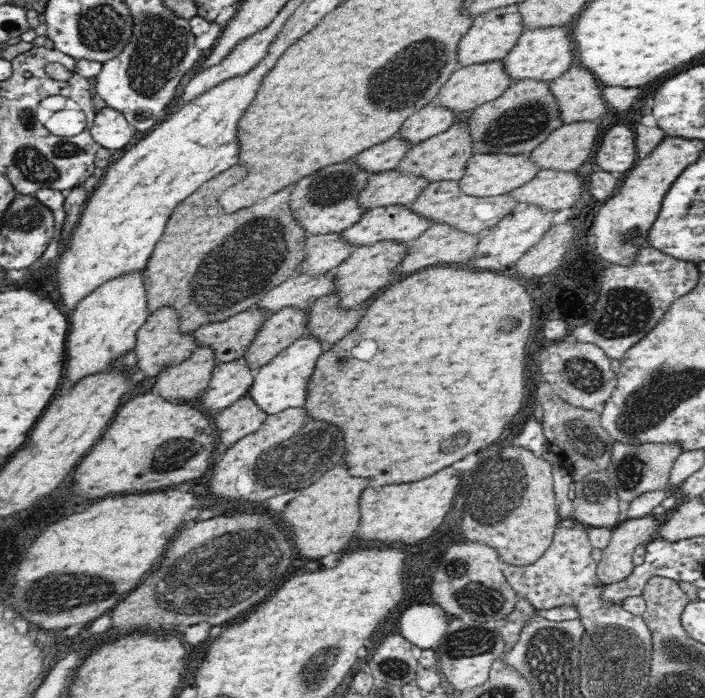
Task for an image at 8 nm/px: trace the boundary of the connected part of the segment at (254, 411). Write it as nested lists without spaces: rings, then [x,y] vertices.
[[[250,392],[218,410],[216,426],[220,428],[221,446],[228,448],[244,435],[256,432],[268,415],[268,411],[258,405]]]

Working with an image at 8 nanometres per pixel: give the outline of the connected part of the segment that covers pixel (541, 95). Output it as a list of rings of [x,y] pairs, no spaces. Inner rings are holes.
[[[521,78],[502,96],[476,107],[467,116],[475,132],[474,153],[531,154],[544,140],[565,122],[560,101],[552,91],[551,80]]]

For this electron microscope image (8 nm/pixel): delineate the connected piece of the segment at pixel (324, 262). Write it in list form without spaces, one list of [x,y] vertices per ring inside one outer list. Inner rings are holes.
[[[330,231],[325,233],[310,234],[307,240],[308,258],[300,270],[319,273],[338,267],[356,250],[358,246],[343,235],[343,231]]]

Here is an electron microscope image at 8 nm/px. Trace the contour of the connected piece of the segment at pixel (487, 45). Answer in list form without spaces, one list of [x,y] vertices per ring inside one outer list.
[[[515,2],[508,6],[489,8],[487,11],[476,15],[473,25],[460,42],[461,66],[505,58],[507,54],[518,44],[520,36],[526,31],[527,24],[522,11],[522,3]]]

